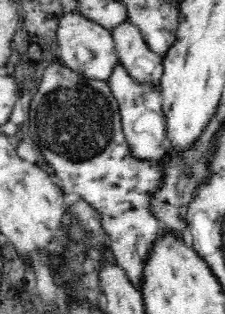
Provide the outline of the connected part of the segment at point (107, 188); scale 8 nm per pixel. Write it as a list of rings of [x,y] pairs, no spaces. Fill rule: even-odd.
[[[59,59],[48,64],[42,75],[28,112],[29,134],[37,146],[36,150],[54,168],[55,175],[52,180],[69,199],[84,199],[96,209],[111,242],[109,248],[112,258],[124,269],[134,288],[140,289],[148,254],[152,252],[156,238],[161,236],[166,228],[166,224],[162,224],[149,209],[153,194],[159,189],[164,178],[163,166],[166,157],[161,160],[140,160],[131,155],[121,127],[118,101],[113,97],[108,81],[84,78],[63,66]]]

